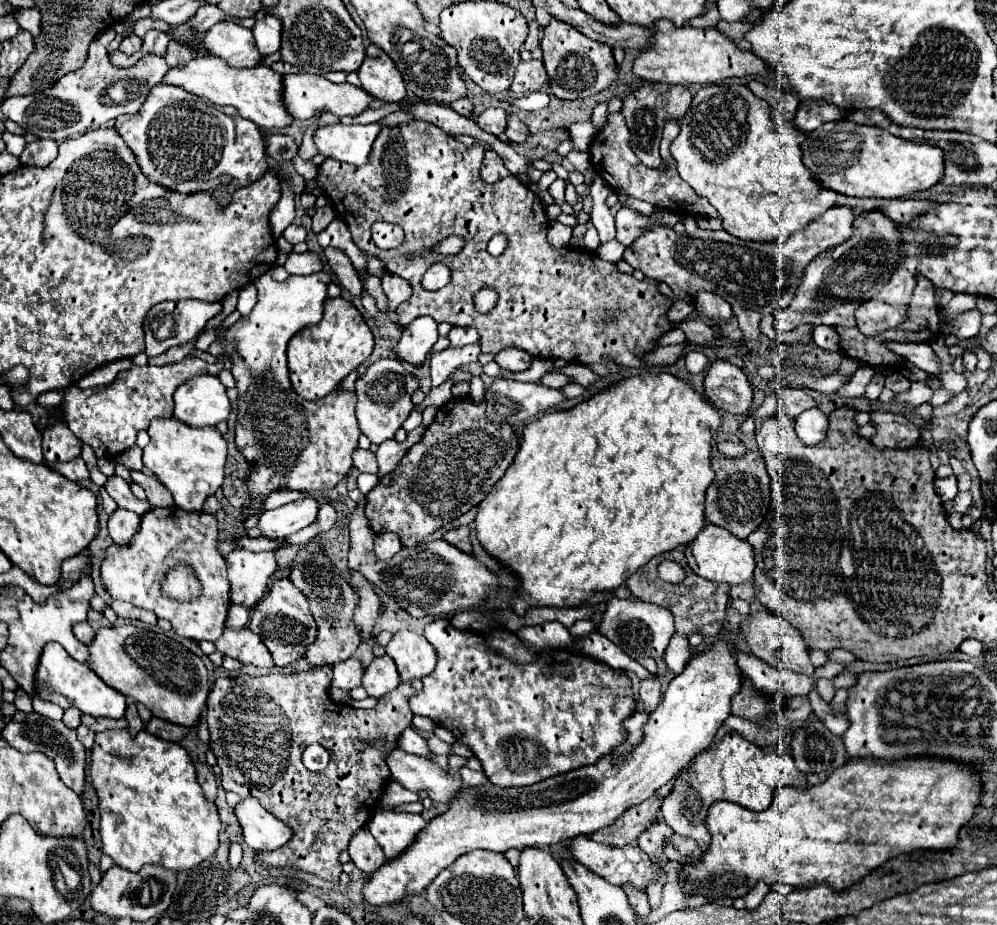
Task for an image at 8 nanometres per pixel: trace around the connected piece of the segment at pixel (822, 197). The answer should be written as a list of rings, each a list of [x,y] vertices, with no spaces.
[[[724,82],[698,90],[682,118],[682,130],[672,142],[670,152],[678,160],[680,176],[720,212],[726,232],[742,240],[768,242],[774,238],[784,242],[792,232],[808,226],[816,214],[824,214],[824,210],[836,204],[836,192],[820,188],[810,170],[802,164],[800,144],[804,140],[806,134],[802,134],[792,120],[784,124],[776,122],[770,104],[756,98],[748,86]]]

